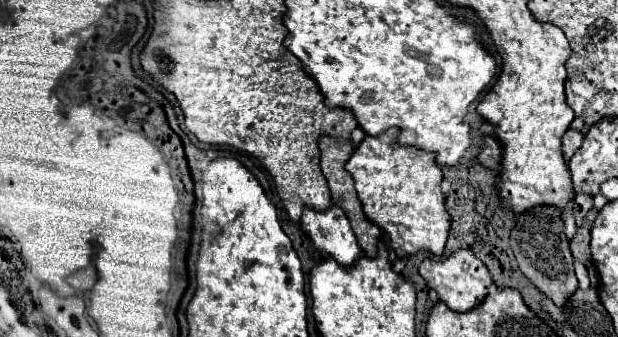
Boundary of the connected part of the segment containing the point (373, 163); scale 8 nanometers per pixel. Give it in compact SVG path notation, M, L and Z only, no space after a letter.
M389 130L381 136L365 136L347 160L347 170L355 180L367 218L389 234L389 244L397 256L419 250L441 256L449 234L449 214L445 212L445 196L441 192L443 174L437 156L417 146L399 146L397 132Z

